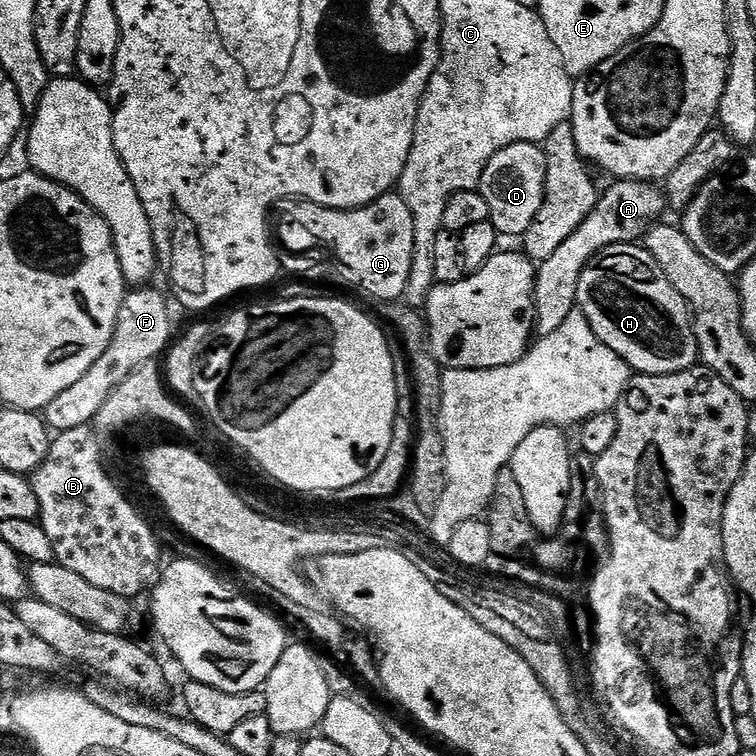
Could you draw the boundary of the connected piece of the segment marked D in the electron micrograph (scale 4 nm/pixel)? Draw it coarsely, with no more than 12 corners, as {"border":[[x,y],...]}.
{"border":[[498,150],[478,190],[501,237],[523,237],[542,210],[546,154]]}

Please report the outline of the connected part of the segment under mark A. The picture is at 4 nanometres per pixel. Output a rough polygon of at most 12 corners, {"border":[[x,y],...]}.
{"border":[[616,180],[594,210],[539,261],[535,335],[577,311],[589,260],[643,241],[663,217],[655,183]]}

